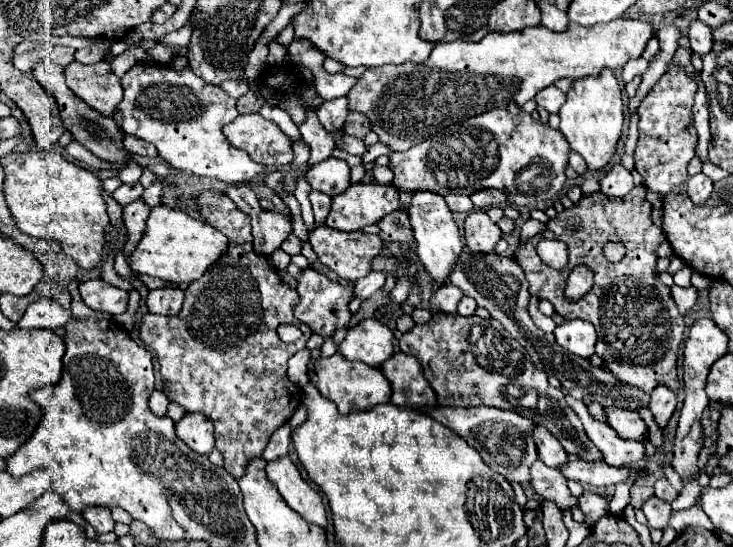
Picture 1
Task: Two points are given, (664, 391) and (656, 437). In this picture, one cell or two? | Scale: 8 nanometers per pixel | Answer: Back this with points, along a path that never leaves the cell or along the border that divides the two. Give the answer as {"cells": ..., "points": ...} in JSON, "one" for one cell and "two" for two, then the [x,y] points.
{"cells":"two","points":[[651,411],[654,415],[654,418],[656,419],[656,422],[664,429]]}

